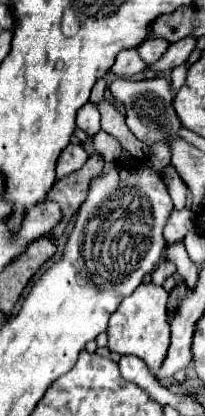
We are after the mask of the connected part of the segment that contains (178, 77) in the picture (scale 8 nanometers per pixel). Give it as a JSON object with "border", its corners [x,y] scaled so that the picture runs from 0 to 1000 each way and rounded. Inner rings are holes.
{"border":[[[893,154],[893,159],[863,159],[863,163],[834,173],[834,202],[844,202],[844,216],[854,216],[854,221],[893,207],[902,183],[912,183],[912,168],[922,168],[922,159]]]}

